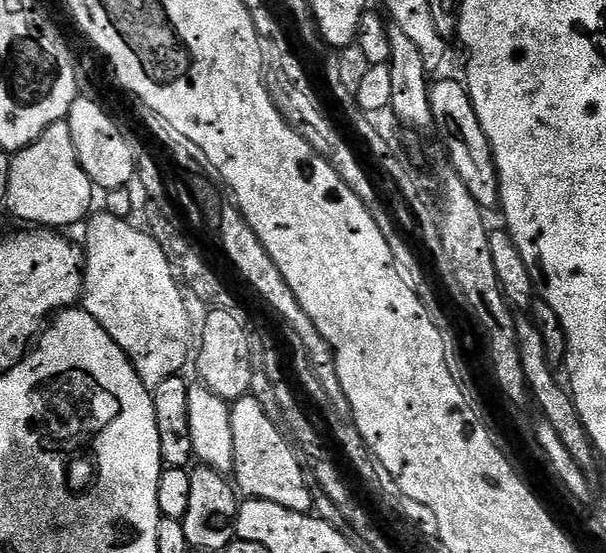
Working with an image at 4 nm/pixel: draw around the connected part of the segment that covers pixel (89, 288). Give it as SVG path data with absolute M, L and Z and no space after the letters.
M95 212L90 215L86 223L88 226L81 306L98 320L101 328L109 332L109 336L113 336L115 343L122 348L127 359L133 364L139 379L149 388L154 388L164 380L176 377L182 371L179 369L186 364L187 357L190 354L192 357L197 326L196 323L195 326L191 323L191 310L183 299L184 287L177 277L176 267L169 255L161 248L154 233L147 231L146 234L145 231L130 226L131 224L126 218L118 218L106 212Z

